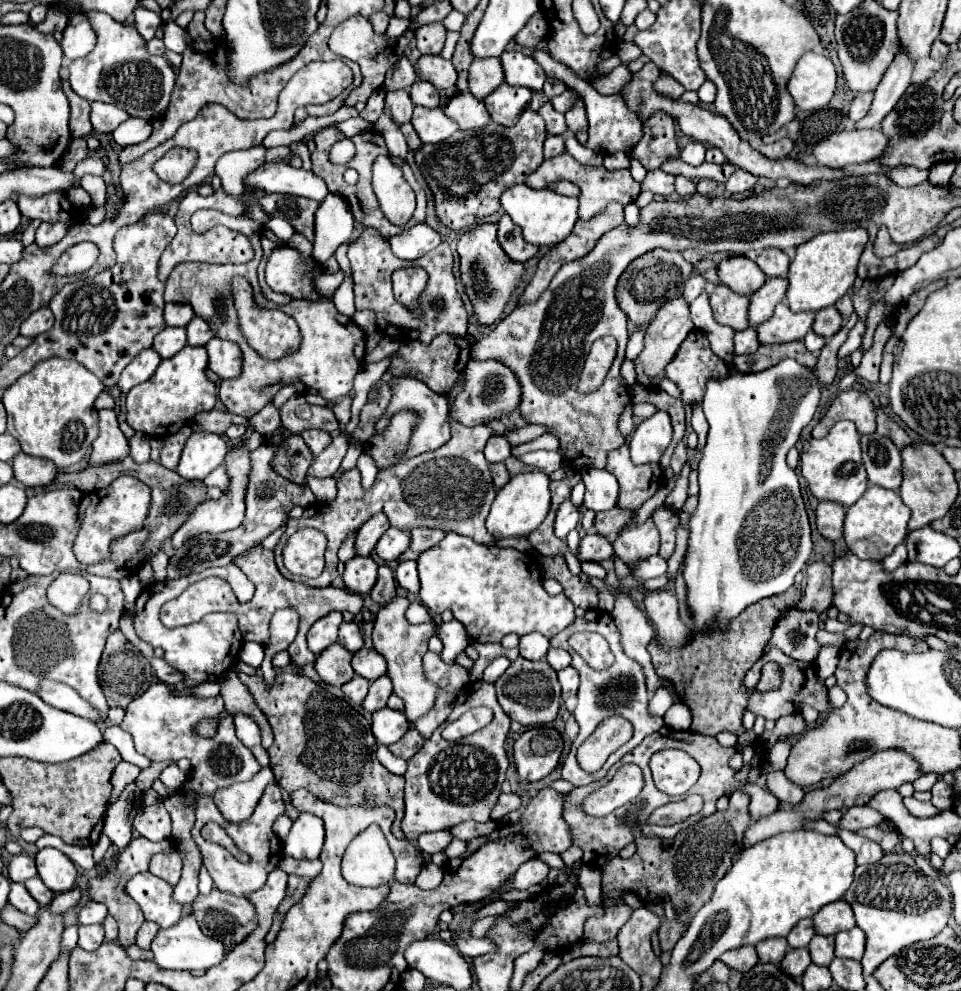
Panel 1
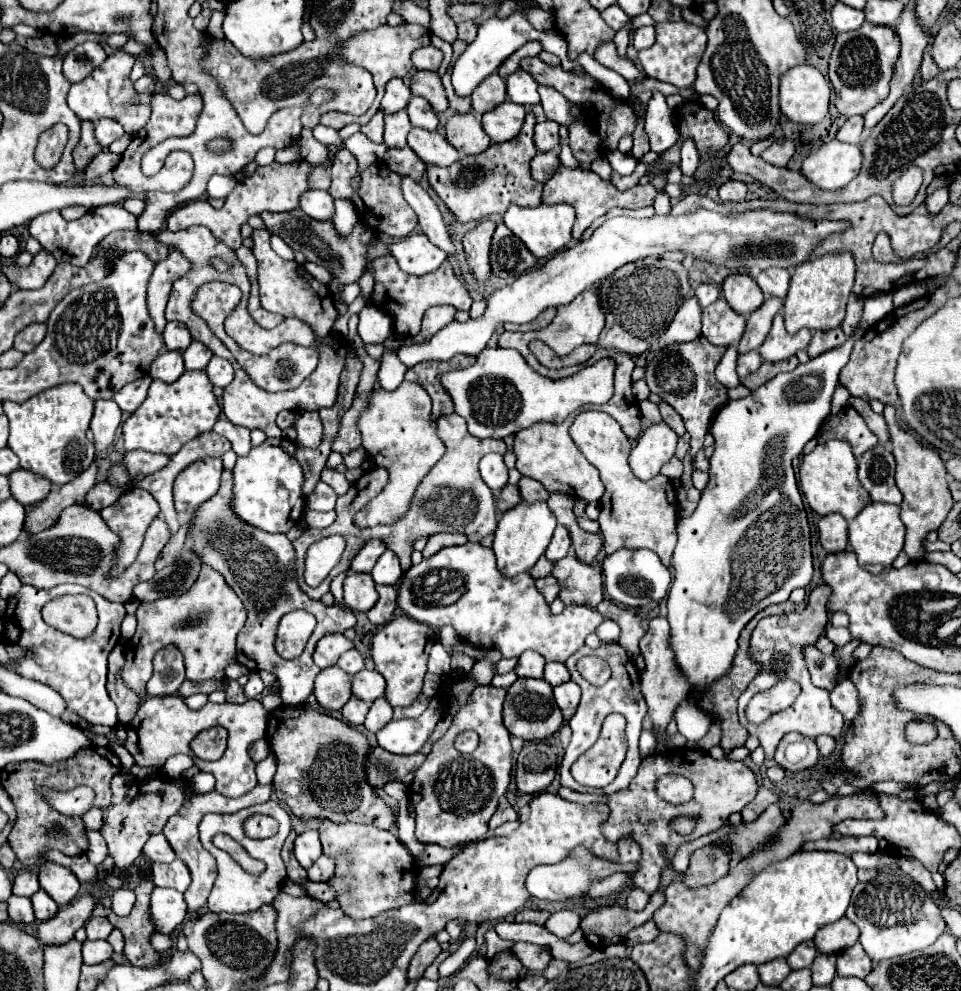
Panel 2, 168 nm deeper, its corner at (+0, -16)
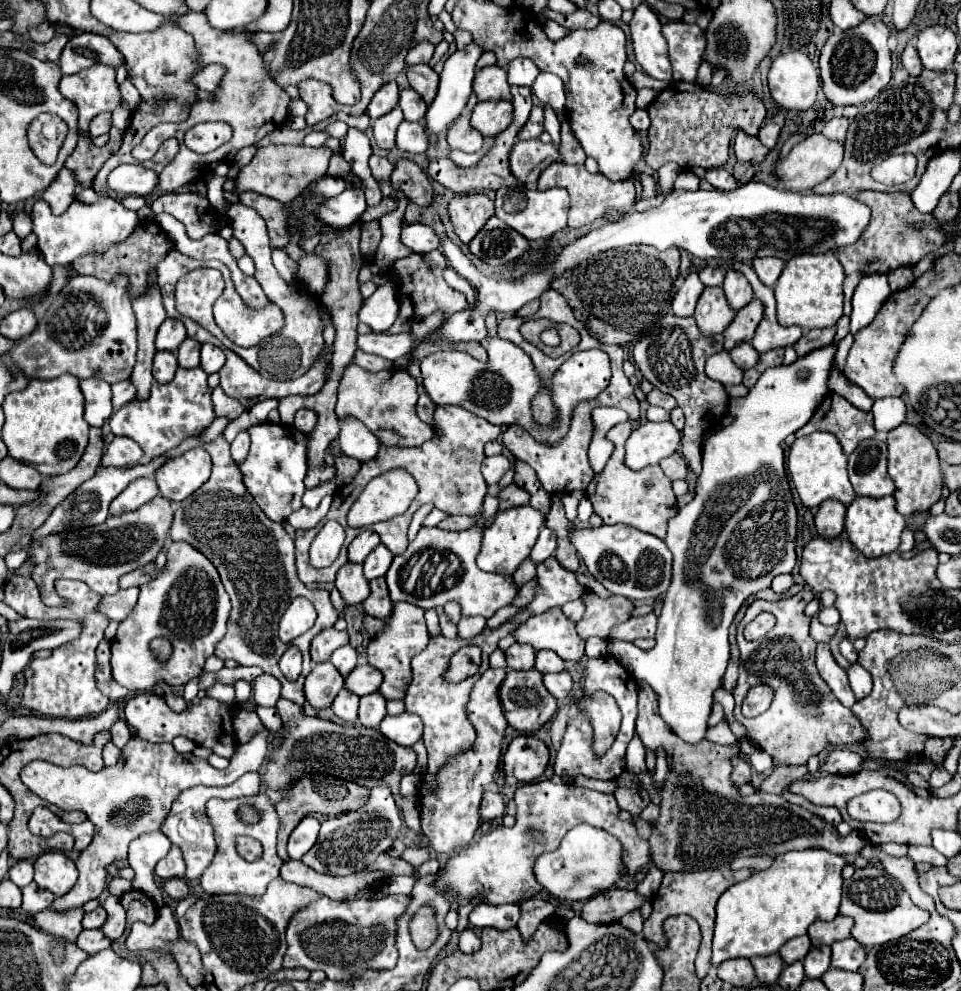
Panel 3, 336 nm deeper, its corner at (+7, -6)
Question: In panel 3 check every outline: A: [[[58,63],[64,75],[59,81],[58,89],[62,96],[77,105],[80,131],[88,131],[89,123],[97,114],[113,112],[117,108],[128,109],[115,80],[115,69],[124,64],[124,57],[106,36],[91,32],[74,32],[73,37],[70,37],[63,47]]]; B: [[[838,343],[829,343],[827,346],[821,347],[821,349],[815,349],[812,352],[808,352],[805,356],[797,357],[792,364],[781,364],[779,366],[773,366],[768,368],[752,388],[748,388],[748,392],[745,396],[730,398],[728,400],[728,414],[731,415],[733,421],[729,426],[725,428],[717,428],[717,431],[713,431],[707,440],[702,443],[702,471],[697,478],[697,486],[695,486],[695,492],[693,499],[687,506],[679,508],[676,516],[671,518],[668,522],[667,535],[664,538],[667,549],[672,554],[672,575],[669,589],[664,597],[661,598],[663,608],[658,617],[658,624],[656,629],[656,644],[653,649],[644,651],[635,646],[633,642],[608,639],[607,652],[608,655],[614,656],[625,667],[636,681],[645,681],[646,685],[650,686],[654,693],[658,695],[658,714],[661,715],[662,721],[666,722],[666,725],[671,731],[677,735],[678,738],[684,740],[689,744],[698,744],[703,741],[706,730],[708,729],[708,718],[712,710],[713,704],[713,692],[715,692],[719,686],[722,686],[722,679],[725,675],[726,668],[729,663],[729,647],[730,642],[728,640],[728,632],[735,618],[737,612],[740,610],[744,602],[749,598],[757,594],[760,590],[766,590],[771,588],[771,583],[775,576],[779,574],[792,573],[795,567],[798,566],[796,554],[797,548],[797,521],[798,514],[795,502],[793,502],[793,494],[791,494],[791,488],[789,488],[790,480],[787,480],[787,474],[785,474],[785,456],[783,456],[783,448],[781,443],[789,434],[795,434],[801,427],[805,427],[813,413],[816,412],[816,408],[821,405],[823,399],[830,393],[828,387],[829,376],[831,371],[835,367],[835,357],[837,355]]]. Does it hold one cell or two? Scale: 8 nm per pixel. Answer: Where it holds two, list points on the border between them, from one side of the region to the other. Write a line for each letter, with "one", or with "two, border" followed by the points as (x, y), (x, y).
A: two, border (114, 69), (109, 64), (96, 62), (75, 73), (64, 75)
B: one

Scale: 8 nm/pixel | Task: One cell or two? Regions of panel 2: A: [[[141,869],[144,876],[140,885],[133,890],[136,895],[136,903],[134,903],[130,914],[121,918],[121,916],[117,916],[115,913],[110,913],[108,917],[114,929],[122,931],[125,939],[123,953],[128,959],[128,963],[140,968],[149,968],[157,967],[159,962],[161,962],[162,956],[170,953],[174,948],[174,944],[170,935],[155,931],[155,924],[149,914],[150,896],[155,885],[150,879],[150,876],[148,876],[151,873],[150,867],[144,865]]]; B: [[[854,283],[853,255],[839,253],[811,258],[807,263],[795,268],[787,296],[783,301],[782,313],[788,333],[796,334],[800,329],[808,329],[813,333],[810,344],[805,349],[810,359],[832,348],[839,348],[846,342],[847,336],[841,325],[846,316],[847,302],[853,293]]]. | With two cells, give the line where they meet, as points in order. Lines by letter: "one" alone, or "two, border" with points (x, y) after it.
A: two, border (155, 931), (150, 936), (150, 942), (162, 955)
B: two, border (840, 327), (834, 327), (830, 330), (814, 330), (812, 332)

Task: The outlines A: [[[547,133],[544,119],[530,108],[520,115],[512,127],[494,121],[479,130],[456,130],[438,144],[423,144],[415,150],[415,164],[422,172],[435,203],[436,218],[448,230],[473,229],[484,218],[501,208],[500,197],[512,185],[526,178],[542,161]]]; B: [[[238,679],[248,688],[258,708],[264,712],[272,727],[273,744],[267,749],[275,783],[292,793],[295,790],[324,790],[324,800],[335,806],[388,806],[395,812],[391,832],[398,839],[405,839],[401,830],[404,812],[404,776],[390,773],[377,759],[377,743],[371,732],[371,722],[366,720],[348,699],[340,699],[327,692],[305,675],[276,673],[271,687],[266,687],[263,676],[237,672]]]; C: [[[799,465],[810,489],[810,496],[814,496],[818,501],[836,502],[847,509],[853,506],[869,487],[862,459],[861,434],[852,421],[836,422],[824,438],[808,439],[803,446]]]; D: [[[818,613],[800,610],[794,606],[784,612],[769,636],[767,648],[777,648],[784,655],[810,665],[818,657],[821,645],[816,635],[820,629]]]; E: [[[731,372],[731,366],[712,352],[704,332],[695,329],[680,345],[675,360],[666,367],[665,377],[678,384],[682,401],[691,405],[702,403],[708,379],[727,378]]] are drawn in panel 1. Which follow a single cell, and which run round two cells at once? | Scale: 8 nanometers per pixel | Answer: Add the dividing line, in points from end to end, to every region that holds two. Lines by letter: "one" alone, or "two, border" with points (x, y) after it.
A: one
B: one
C: one
D: one
E: one

